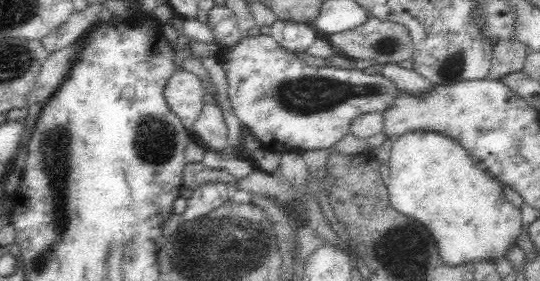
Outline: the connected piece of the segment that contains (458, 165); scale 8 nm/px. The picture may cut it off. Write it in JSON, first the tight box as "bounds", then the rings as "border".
{"bounds":[385,131,522,265],"border":[[[406,131],[392,139],[390,159],[387,161],[389,176],[385,179],[390,204],[399,213],[421,221],[437,242],[441,258],[451,265],[504,256],[506,249],[516,243],[522,231],[521,212],[505,196],[504,185],[489,172],[481,169],[469,151],[455,138],[439,131]]]}

